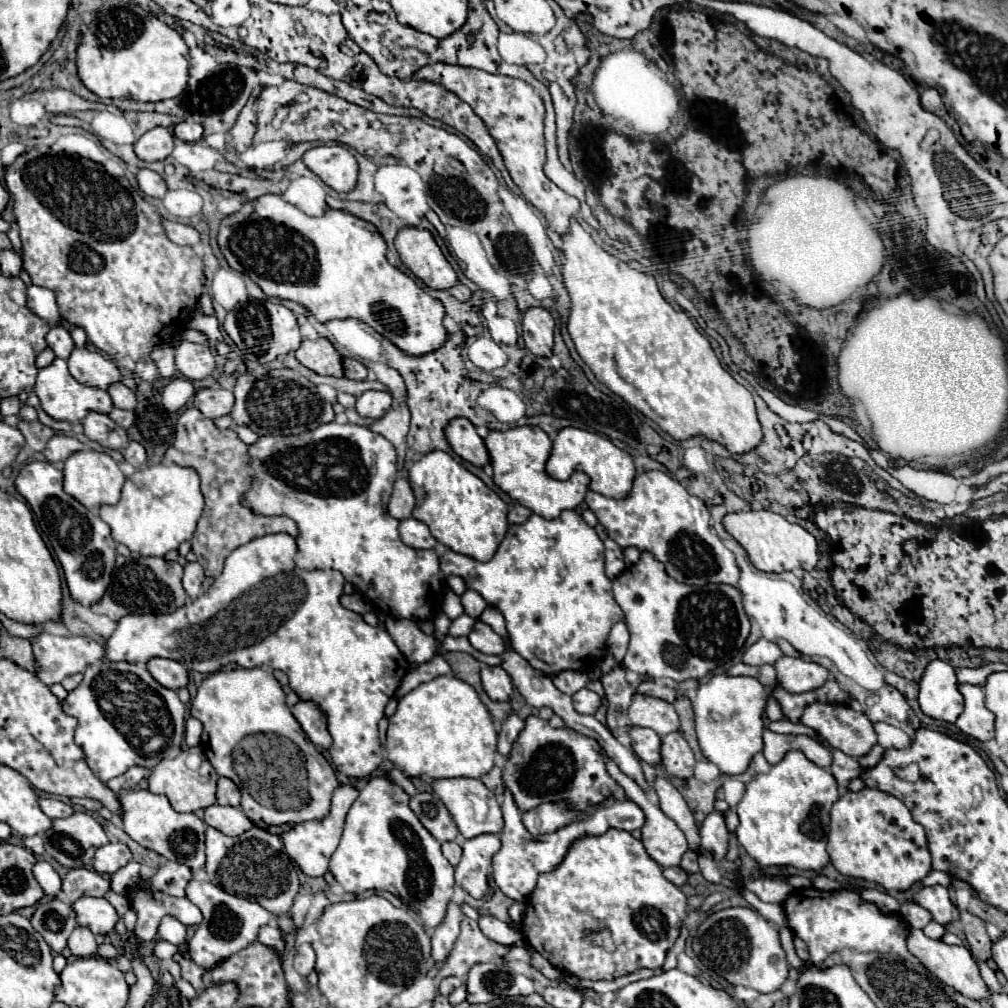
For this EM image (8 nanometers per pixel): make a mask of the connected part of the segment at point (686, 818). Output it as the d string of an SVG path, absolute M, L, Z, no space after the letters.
M666 776L656 778L656 792L658 792L658 798L660 798L662 812L668 818L672 818L680 826L680 830L686 834L688 844L690 844L690 850L698 852L698 846L700 846L698 828L696 828L694 816L692 816L688 804L684 802L682 794L670 784L670 780Z

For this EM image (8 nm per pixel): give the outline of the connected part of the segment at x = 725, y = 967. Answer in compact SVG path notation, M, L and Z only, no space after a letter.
M736 906L712 912L700 924L692 948L704 966L708 966L734 986L748 986L766 994L778 990L788 978L788 960L786 952L780 946L778 930L752 908Z

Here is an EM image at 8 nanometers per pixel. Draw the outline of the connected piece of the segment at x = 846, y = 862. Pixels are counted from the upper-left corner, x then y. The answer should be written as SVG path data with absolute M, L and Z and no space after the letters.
M874 788L844 792L834 802L826 850L840 874L876 882L886 890L908 890L930 872L930 852L922 824L914 822L910 810L898 798Z

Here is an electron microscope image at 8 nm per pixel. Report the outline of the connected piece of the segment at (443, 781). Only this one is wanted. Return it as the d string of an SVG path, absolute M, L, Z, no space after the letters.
M440 778L432 780L434 792L440 796L440 800L446 804L450 810L452 818L456 820L456 826L464 838L472 838L484 832L500 832L504 822L502 822L502 812L496 802L496 796L486 790L486 786L480 780L474 778Z

